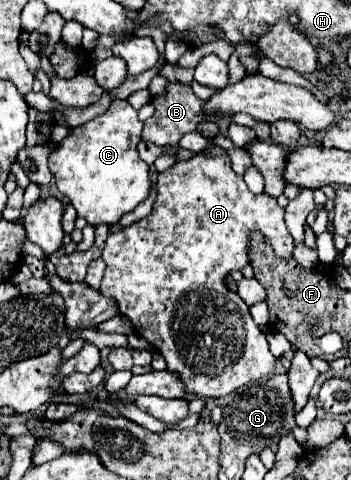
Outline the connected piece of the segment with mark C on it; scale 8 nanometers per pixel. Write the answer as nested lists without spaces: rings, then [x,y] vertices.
[[[113,100],[107,112],[89,120],[83,126],[69,130],[69,136],[57,144],[57,148],[49,154],[49,170],[53,172],[55,184],[59,192],[63,192],[69,202],[75,206],[77,214],[85,218],[89,224],[115,224],[123,214],[133,212],[137,204],[141,204],[151,190],[149,166],[139,158],[137,144],[141,142],[143,122],[137,118],[137,110],[127,100]]]

